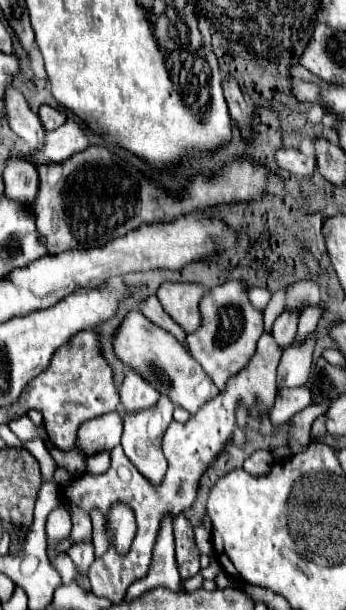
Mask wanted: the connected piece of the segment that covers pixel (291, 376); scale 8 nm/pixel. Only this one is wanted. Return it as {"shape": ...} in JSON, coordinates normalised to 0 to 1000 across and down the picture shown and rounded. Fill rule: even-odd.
{"shape":[[[910,549],[887,556],[870,569],[829,569],[818,575],[801,608],[801,638],[876,634],[887,628],[905,595],[905,569],[910,569]]]}

